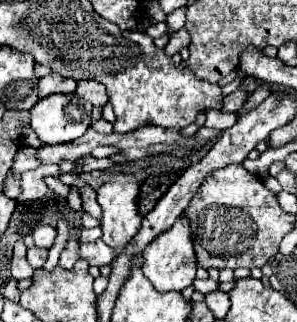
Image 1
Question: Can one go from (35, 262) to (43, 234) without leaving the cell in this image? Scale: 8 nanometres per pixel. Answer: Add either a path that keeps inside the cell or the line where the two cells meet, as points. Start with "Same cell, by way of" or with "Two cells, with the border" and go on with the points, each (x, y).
Two cells, with the border (35, 245), (37, 247), (42, 247), (46, 250), (49, 250)

